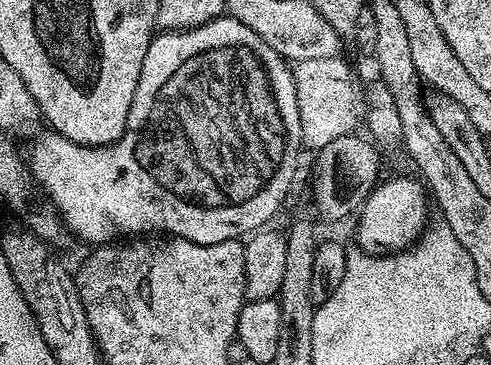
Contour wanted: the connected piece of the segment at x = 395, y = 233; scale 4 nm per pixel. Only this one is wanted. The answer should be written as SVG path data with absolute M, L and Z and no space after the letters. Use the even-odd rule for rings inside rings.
M394 176L391 180L383 179L362 205L360 215L357 217L359 220L358 240L356 240L357 247L361 248L362 251L373 256L388 256L395 252L403 252L405 248L411 248L426 231L428 227L428 219L426 220L428 192L421 179L411 176Z

